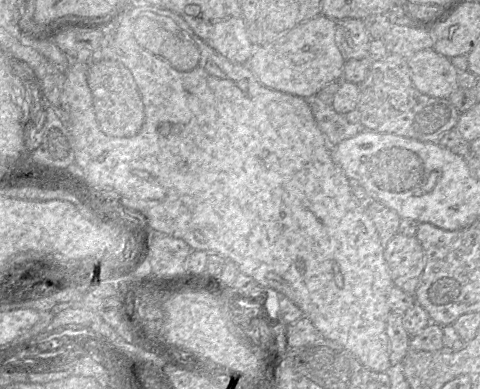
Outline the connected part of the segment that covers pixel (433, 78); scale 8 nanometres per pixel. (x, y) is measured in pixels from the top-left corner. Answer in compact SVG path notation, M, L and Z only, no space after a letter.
M433 48L420 50L408 57L408 65L414 86L425 95L448 98L459 88L457 68L450 58Z

